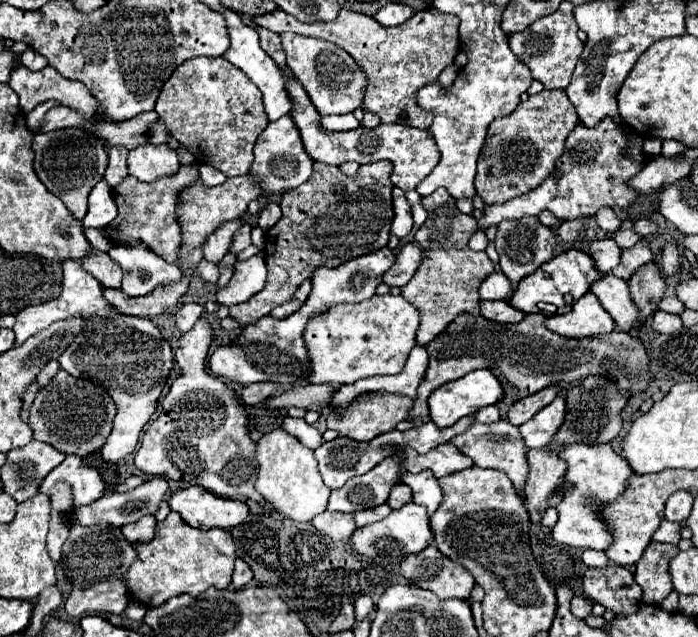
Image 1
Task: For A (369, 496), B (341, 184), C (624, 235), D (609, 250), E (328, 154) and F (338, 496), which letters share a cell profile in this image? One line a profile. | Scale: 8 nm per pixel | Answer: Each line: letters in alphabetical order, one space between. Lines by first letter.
A F
B
C
D
E

